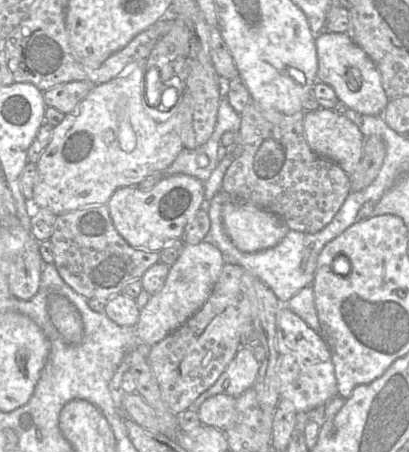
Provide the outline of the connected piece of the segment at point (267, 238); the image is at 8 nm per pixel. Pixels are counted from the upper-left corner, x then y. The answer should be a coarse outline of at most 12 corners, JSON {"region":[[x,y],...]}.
{"region":[[229,197],[222,221],[247,253],[290,231],[273,212]]}

